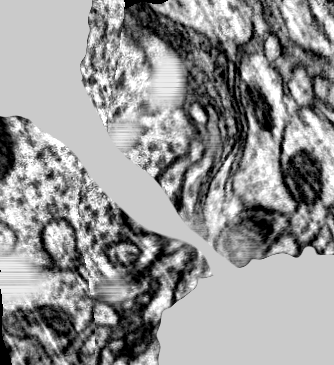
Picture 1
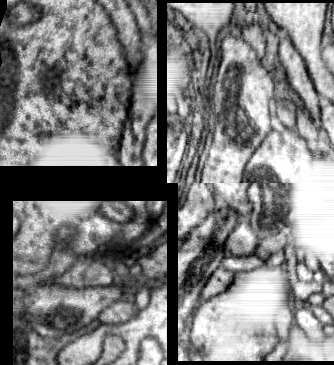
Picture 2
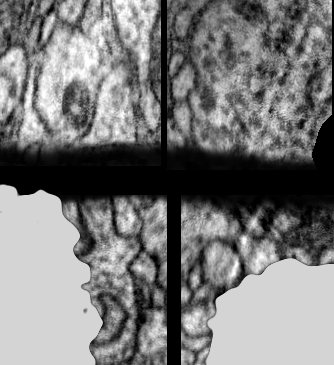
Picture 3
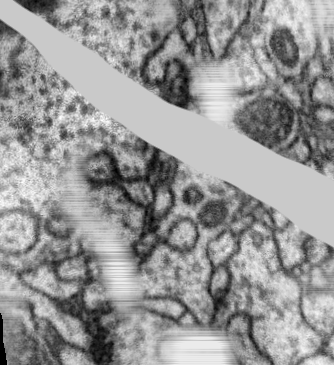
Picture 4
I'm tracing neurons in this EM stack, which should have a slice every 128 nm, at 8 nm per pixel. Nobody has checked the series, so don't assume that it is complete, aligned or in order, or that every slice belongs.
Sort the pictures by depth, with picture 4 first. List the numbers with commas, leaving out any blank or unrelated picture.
4, 3, 1, 2

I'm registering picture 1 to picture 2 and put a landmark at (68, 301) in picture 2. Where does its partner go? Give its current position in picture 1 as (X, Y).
(77, 294)

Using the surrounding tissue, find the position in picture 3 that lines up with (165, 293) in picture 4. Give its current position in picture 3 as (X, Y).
(201, 250)

